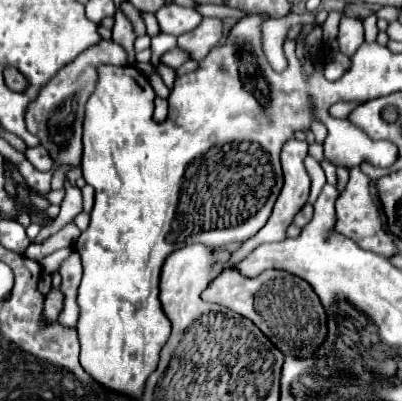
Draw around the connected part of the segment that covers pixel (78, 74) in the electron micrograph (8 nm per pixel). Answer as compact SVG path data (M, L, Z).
M101 40L99 44L81 52L71 64L67 64L47 86L39 92L37 100L29 104L25 122L27 130L41 138L41 144L49 150L55 164L59 168L75 168L81 164L81 132L83 132L83 118L85 118L85 104L97 86L97 68L103 64L117 64L127 66L125 48L115 44L113 40Z

